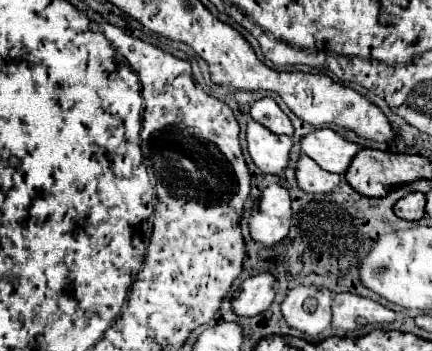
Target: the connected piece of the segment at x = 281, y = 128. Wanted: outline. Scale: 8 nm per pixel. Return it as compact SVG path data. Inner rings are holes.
M270 97L258 99L250 107L250 117L256 119L258 123L262 123L264 127L268 127L276 135L292 135L294 133L294 127L290 123L290 119L286 117L286 113Z

